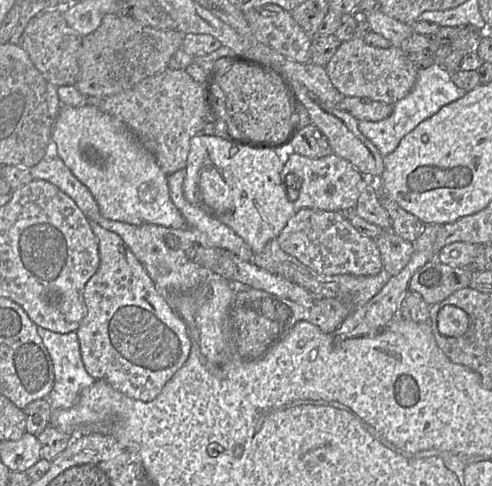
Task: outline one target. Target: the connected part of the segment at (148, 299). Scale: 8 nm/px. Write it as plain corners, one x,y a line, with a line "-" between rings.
94,221
89,224
98,239
100,262
96,273
85,284
86,314
76,331
83,364
95,380
106,380
129,398
152,401
188,359
191,342
186,325
122,239

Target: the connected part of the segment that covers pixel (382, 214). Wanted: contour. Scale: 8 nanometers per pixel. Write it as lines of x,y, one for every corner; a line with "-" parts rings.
368,177
360,181
360,195
354,208
356,215
383,229
391,229
388,212
380,204
380,194
376,191

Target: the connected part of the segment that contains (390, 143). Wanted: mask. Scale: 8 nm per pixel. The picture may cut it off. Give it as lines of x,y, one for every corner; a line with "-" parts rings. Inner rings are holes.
438,64
420,69
416,82
410,92
393,104
392,113
380,120
360,120
358,130
369,139
383,157
393,152
401,139
412,131
419,123
435,114
441,107
461,98
466,91
459,88
451,79
451,73

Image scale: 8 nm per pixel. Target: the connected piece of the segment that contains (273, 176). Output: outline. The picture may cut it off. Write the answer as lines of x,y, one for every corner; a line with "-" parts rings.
197,133
190,139
183,184
184,197
230,227
253,253
259,254
270,241
278,237
288,220
297,212
283,187
282,168
283,162
274,150
253,149
232,144
219,136

